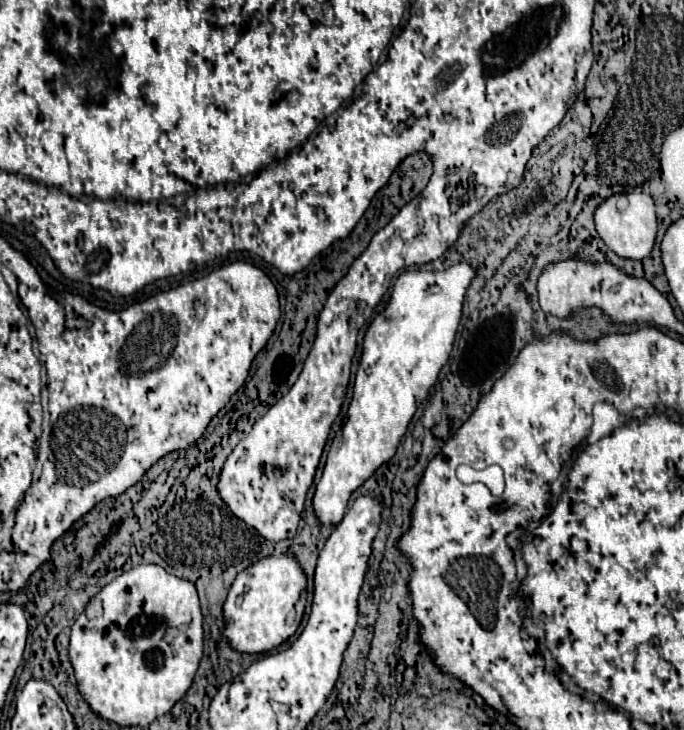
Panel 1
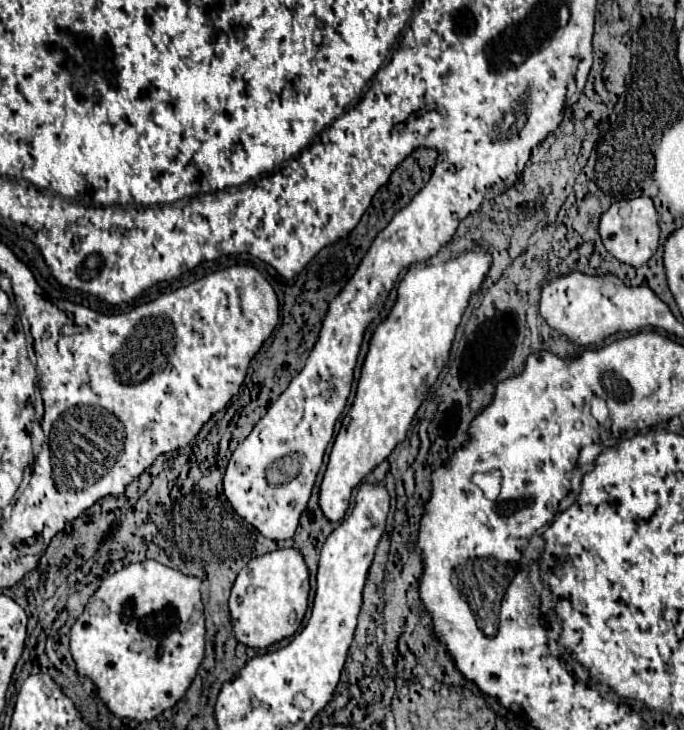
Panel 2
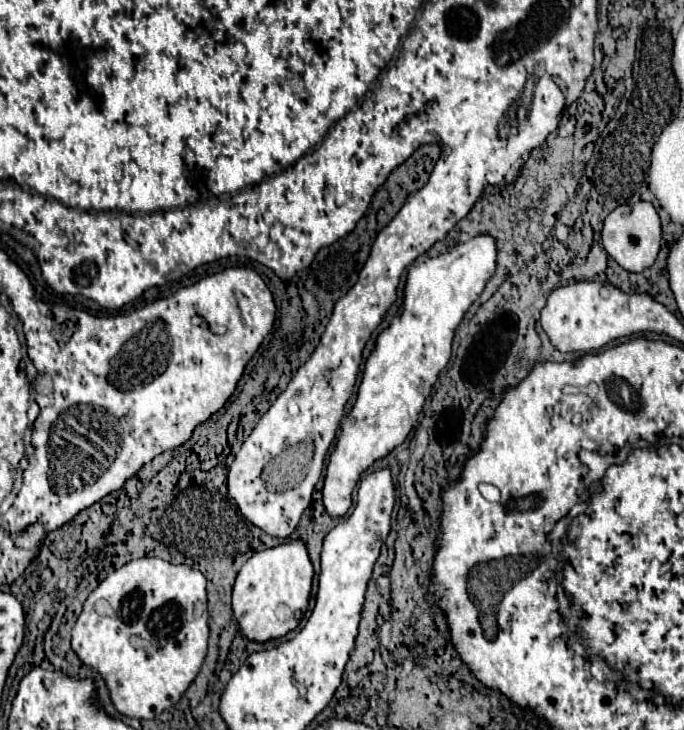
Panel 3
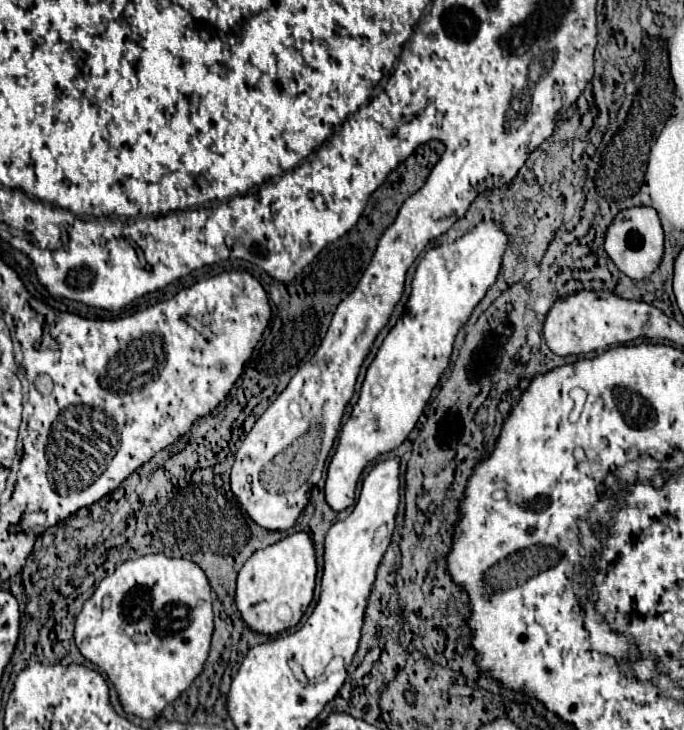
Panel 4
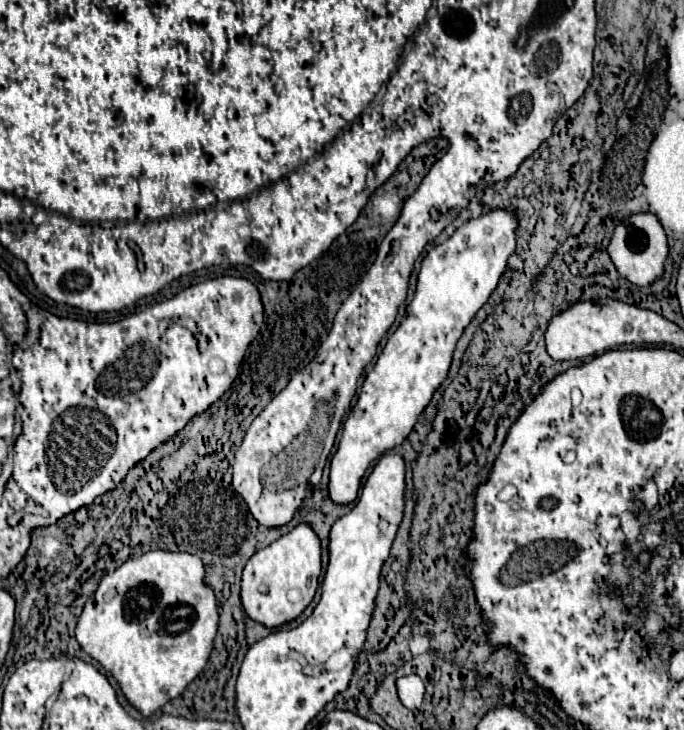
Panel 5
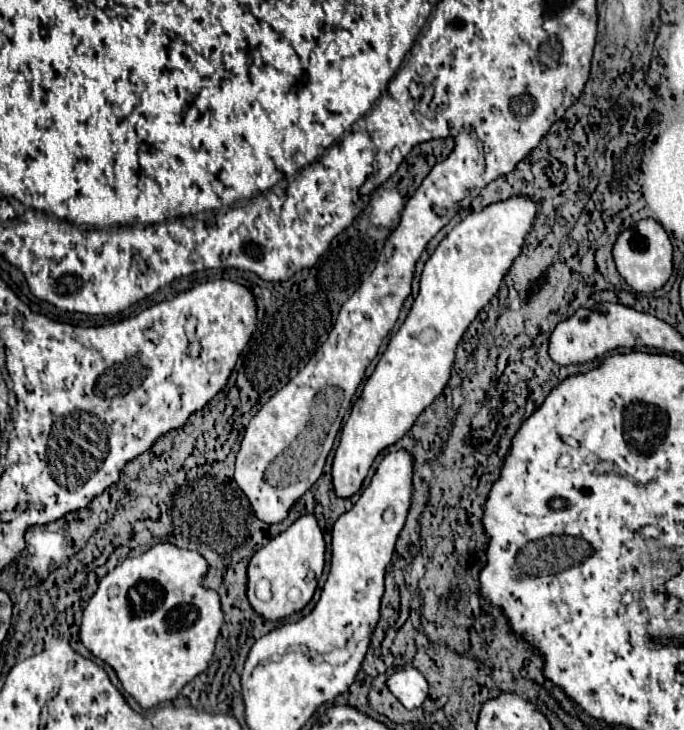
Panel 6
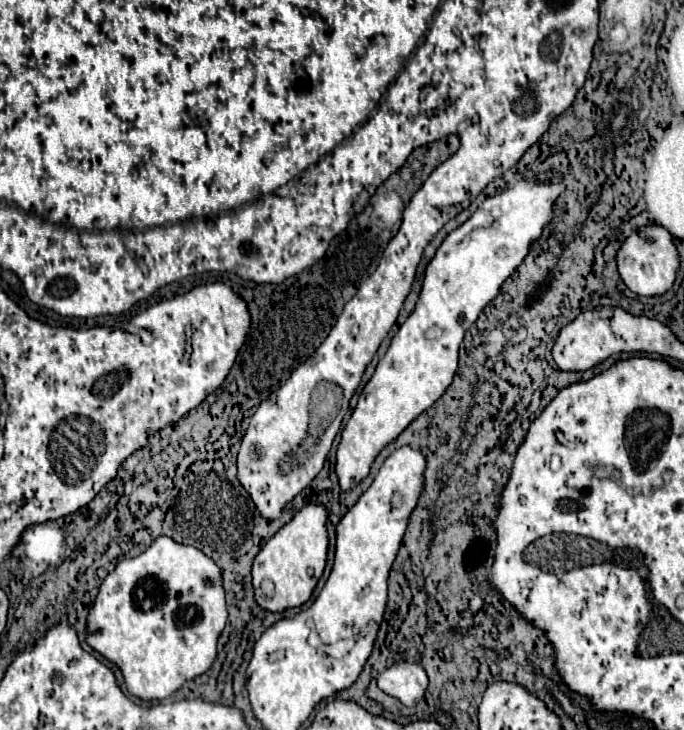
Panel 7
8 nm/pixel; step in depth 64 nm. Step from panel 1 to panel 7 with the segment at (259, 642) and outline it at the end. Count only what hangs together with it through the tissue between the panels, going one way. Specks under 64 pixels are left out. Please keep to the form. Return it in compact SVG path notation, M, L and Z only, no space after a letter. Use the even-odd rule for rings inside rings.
M308 504L294 518L280 528L256 554L252 564L252 586L254 586L254 600L260 608L268 612L284 612L290 608L298 608L310 600L322 572L326 566L326 552L328 552L328 532L326 532L326 508ZM262 580L274 582L274 596L264 600L258 594Z

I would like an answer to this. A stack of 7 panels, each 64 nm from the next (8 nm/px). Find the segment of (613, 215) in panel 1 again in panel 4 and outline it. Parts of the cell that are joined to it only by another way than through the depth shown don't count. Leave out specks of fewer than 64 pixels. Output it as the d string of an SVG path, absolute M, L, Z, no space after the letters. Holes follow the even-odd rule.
M634 206L634 208L620 210L606 230L604 250L618 266L618 270L622 270L626 276L634 280L642 280L650 276L658 268L664 252L664 232L660 226L658 212L650 206Z

